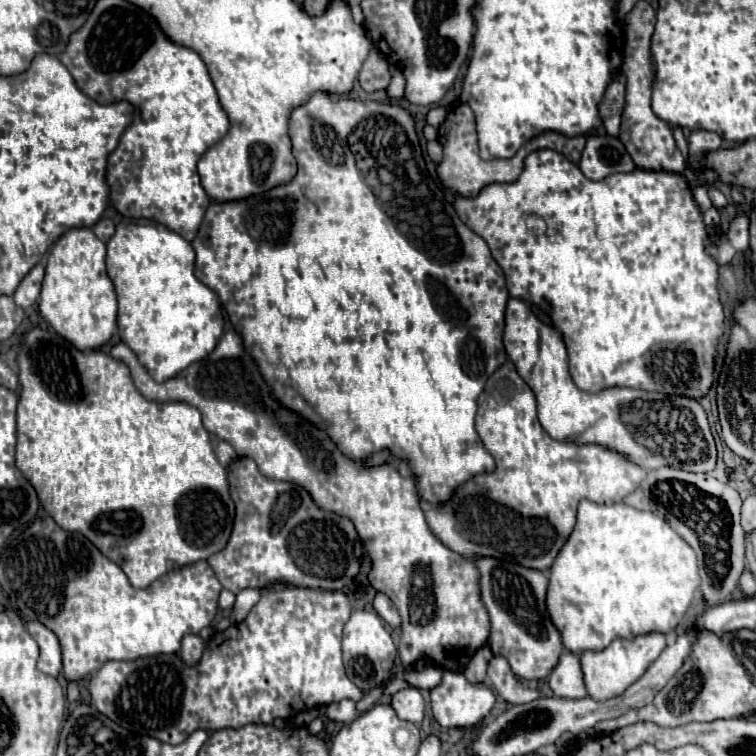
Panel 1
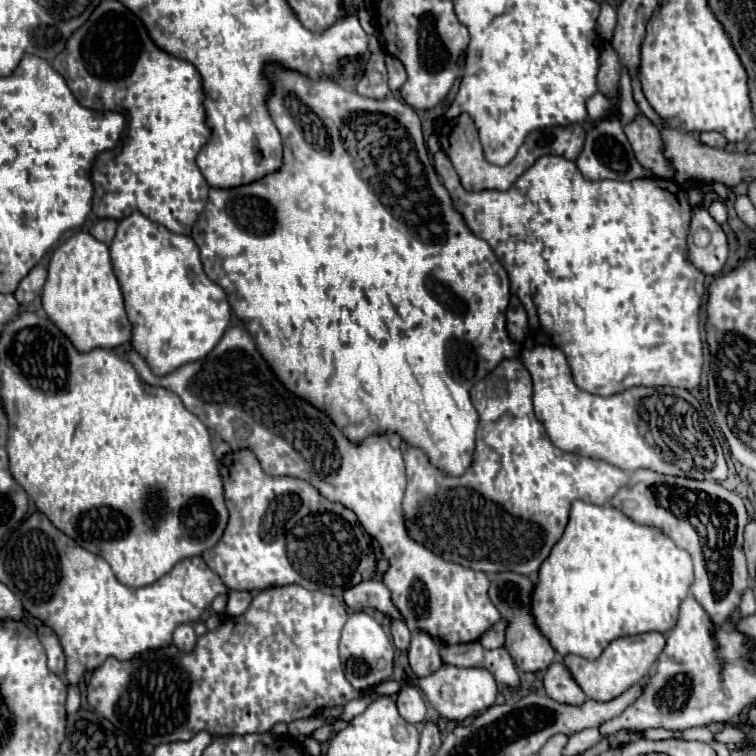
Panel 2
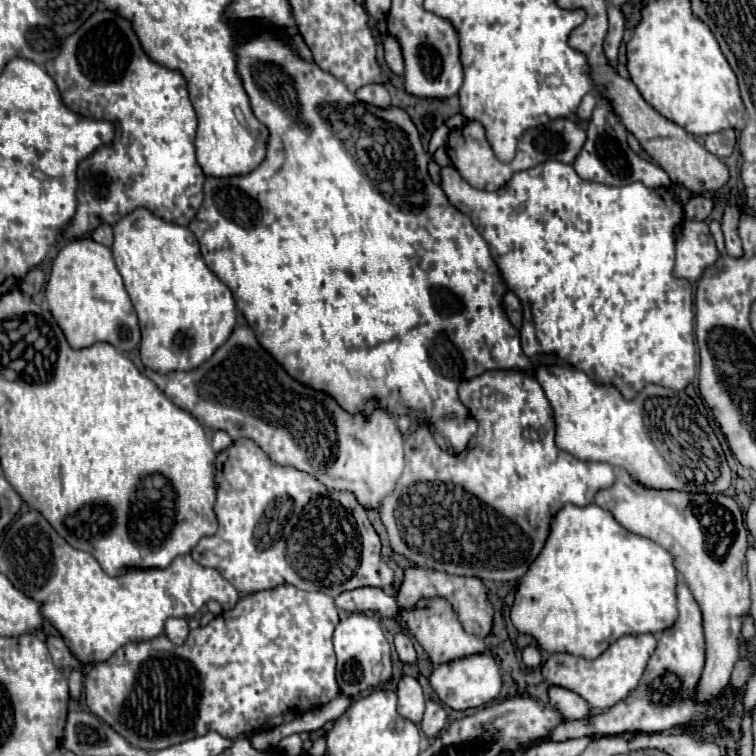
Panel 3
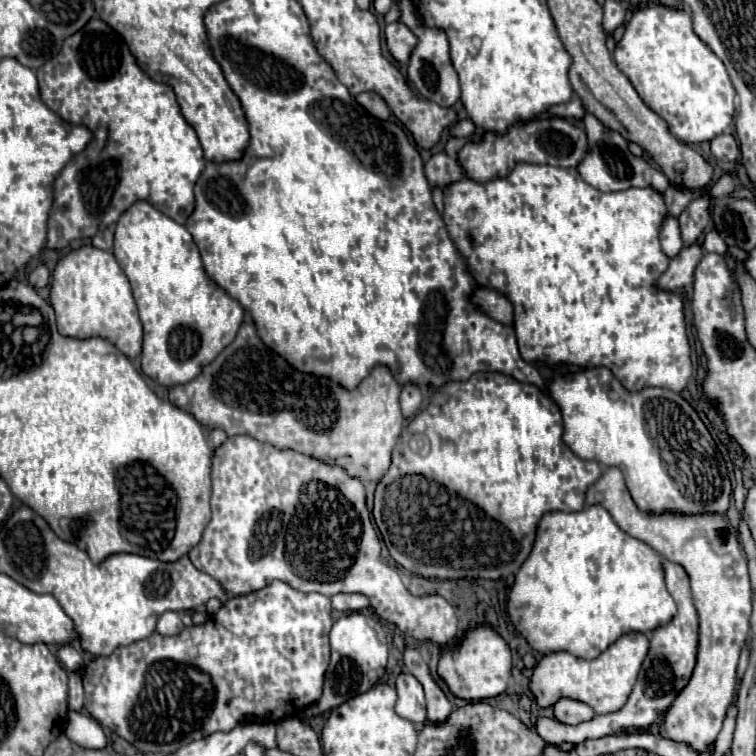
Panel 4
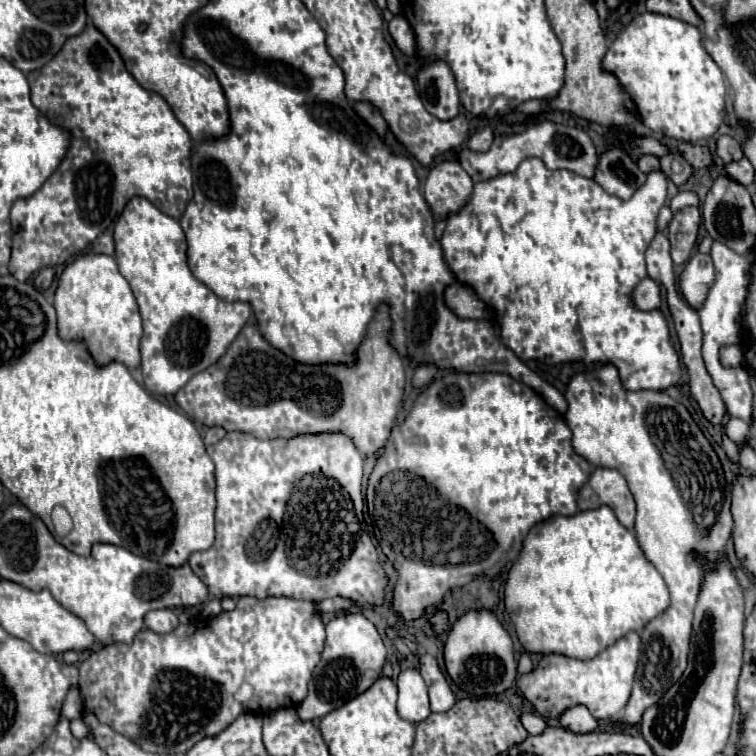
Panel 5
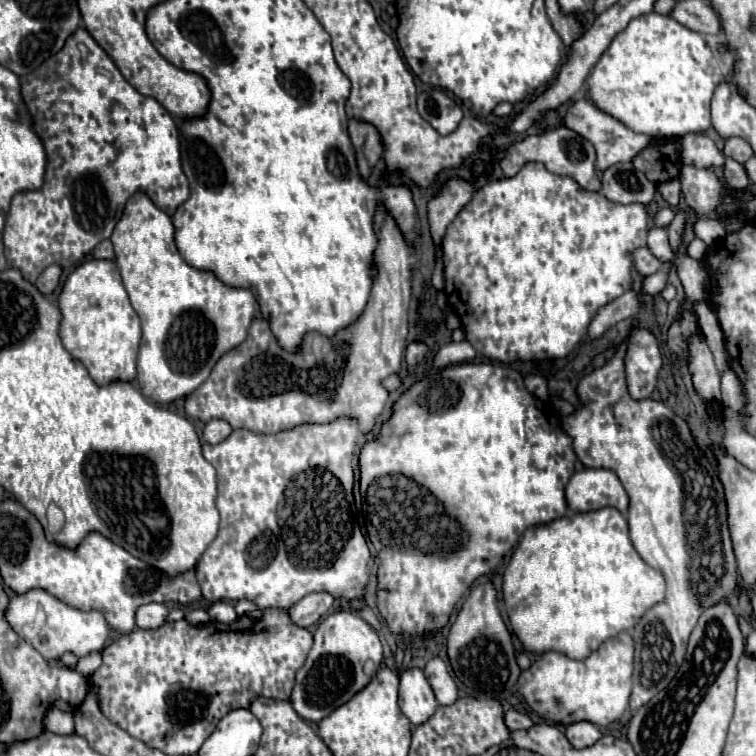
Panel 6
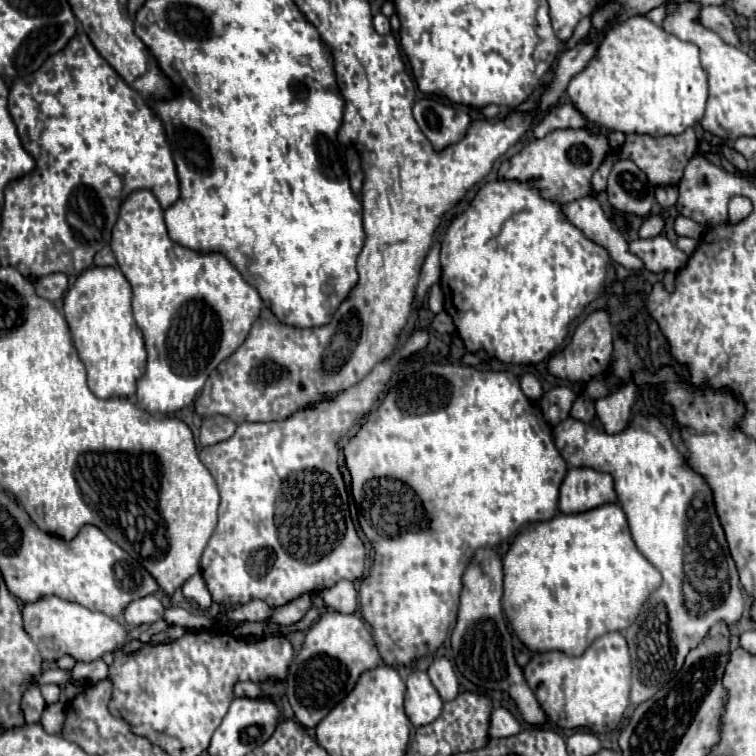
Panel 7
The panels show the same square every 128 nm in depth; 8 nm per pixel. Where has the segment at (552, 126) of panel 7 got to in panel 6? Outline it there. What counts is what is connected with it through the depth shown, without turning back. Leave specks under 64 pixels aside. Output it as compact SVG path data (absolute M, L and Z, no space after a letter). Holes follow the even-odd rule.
M580 98L576 100L568 110L566 110L566 116L562 120L562 124L566 128L572 128L574 132L578 132L580 136L584 136L586 140L590 140L596 148L596 154L598 154L598 160L596 160L596 170L604 172L608 170L612 164L618 164L618 162L630 162L644 146L648 146L654 138L652 136L644 136L644 134L636 134L632 132L630 128L626 128L622 122L618 122L616 118L612 118L610 114L598 110L590 100L586 98Z

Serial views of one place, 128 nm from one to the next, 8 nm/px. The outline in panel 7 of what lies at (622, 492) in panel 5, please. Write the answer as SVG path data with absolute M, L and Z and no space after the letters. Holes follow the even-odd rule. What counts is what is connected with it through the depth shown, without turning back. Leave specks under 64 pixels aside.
M570 468L560 486L558 510L564 514L586 512L606 502L616 502L612 476L592 468Z

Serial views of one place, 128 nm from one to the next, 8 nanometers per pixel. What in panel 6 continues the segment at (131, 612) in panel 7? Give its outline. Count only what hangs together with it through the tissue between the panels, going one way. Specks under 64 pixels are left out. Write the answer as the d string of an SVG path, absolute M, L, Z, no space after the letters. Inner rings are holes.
M152 602L152 604L144 604L136 610L136 626L138 628L160 628L166 622L168 616L168 608L164 604Z

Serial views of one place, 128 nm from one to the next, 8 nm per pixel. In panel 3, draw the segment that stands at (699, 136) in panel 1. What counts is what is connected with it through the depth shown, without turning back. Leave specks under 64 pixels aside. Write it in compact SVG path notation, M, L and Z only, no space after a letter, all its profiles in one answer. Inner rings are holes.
M724 130L724 132L716 132L716 134L706 136L706 150L712 152L714 156L728 158L734 152L734 146L736 146L734 130Z

